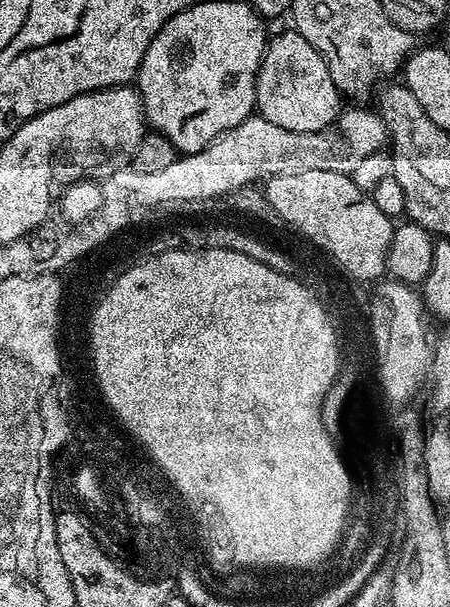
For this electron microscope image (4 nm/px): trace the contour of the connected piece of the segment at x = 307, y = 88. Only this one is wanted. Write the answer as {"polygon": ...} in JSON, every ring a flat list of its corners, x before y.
{"polygon":[[294,28,274,35,268,41,259,65,255,85,255,105,258,117,289,128,289,132,317,132,334,124,341,113,341,95,325,60]]}

